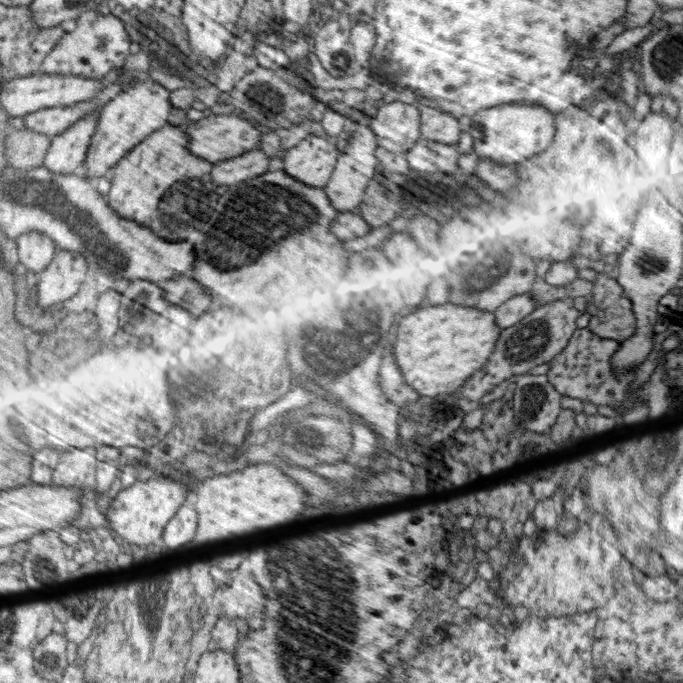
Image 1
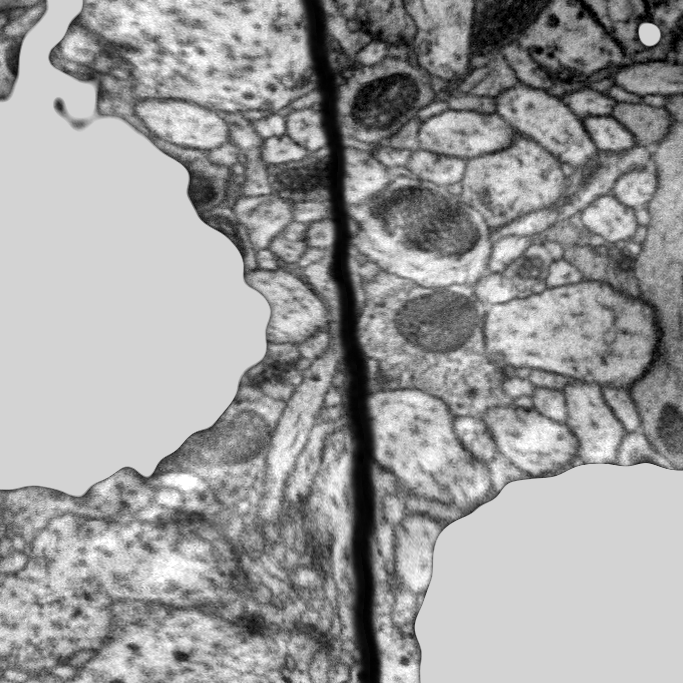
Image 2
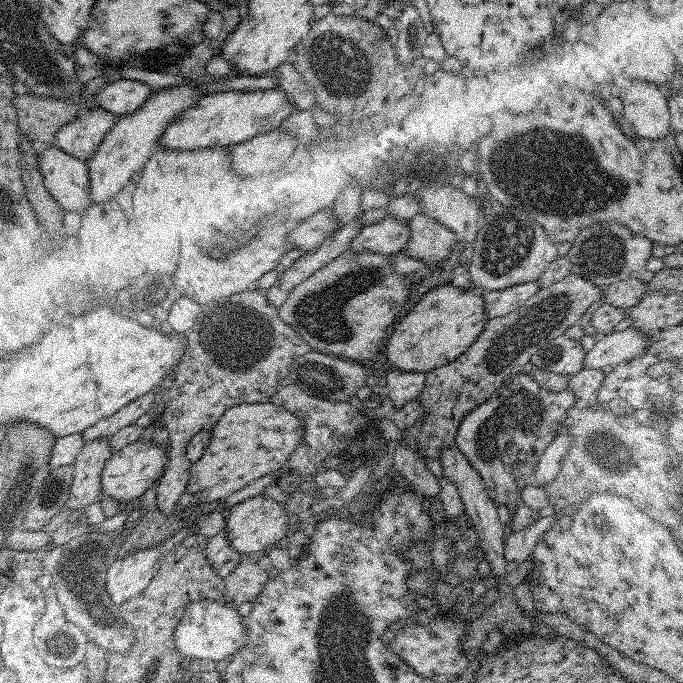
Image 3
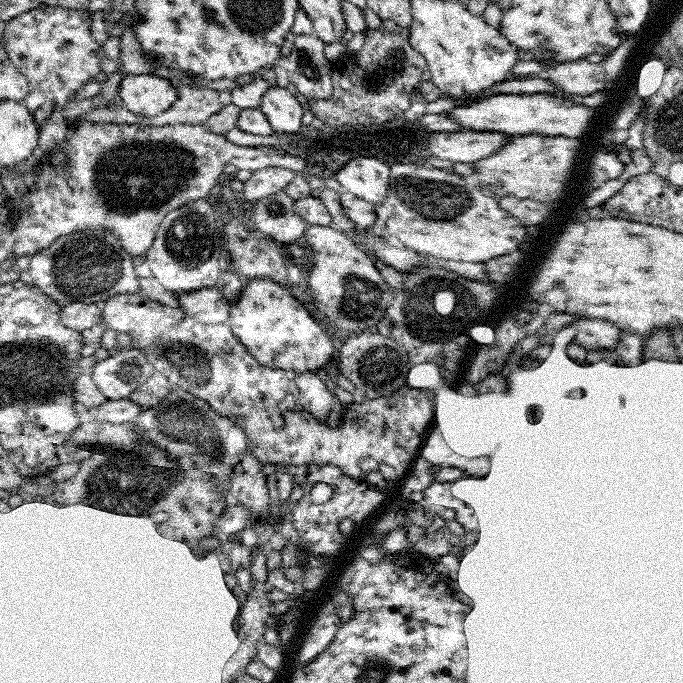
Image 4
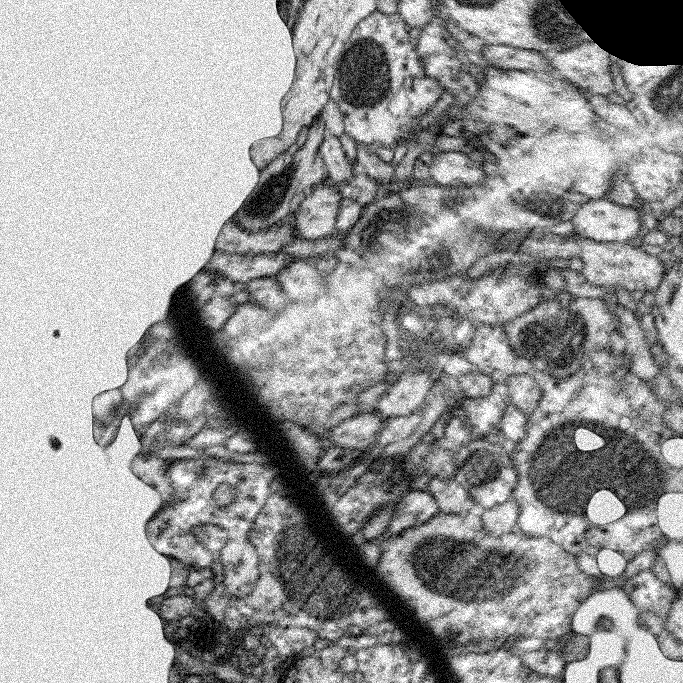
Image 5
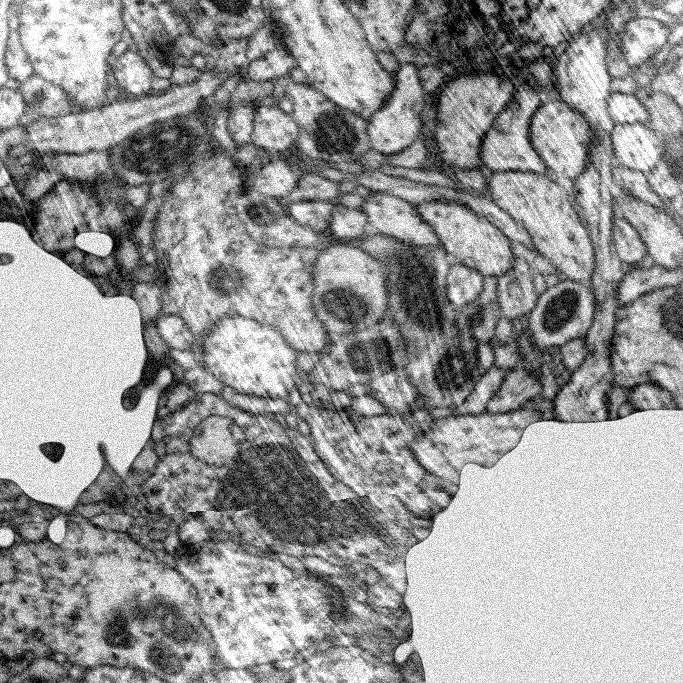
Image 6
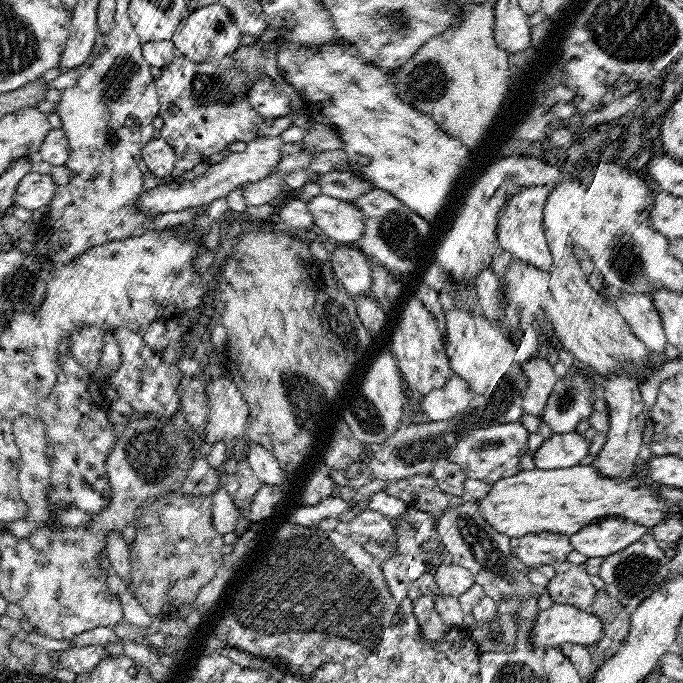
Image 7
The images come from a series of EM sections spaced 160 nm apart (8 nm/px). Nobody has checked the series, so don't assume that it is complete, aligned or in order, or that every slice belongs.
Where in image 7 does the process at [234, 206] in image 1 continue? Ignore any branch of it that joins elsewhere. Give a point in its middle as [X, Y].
[478, 351]

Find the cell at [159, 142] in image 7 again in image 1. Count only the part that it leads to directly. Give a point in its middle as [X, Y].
[510, 133]

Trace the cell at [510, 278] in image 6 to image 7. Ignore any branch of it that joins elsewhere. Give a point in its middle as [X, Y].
[543, 379]

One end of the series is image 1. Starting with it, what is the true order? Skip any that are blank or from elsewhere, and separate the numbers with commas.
1, 2, 3, 4, 5, 6, 7

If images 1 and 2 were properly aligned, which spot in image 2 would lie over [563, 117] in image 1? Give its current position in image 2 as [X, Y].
[134, 114]

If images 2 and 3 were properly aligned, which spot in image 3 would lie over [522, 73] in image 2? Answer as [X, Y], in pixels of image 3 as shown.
[198, 51]

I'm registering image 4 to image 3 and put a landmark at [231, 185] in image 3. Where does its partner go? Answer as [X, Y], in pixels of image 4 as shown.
[464, 163]

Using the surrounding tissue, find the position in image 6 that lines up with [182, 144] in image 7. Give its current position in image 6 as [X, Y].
[155, 50]

